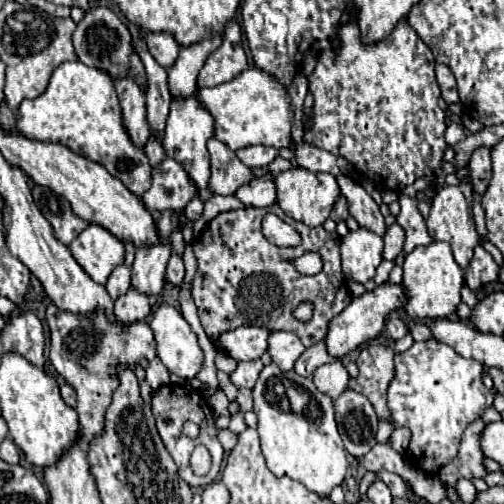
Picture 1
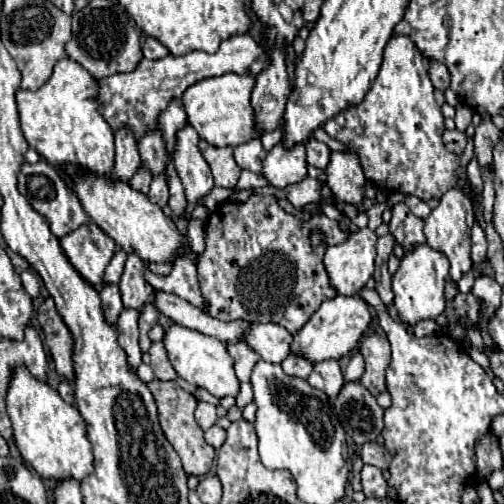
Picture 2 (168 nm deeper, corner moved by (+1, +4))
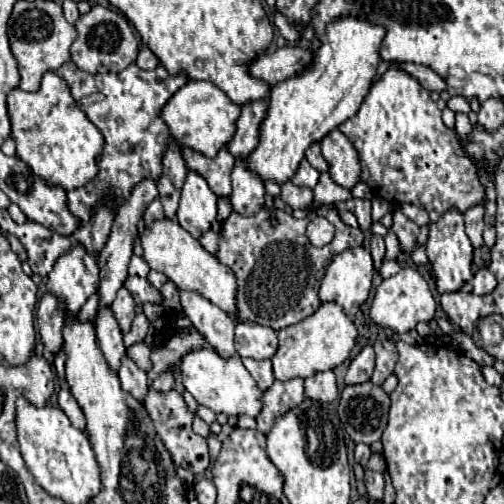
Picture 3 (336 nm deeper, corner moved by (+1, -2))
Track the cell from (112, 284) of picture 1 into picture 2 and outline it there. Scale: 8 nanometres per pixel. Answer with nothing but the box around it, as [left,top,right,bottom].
[101,285,123,325]

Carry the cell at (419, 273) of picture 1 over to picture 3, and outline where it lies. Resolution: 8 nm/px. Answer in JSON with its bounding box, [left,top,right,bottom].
[371,267,435,333]

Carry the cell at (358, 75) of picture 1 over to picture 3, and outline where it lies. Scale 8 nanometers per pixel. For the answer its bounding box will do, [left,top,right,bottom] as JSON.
[339,65,485,213]

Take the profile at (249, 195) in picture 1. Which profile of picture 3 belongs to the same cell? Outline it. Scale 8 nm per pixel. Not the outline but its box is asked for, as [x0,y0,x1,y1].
[289,159,319,187]

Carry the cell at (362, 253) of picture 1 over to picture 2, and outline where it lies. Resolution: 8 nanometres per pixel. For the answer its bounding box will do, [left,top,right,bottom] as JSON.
[325,227,375,295]

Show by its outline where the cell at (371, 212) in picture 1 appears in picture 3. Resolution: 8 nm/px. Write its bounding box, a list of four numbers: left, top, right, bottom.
[321,129,361,191]

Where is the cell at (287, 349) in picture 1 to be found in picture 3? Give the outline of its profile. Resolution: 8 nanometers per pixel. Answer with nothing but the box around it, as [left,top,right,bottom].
[235,323,277,361]

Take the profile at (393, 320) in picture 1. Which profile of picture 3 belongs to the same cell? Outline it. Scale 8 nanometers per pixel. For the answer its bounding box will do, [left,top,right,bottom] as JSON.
[369,235,385,273]

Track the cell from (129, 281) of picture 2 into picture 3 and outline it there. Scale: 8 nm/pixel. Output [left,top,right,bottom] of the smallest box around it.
[111,287,137,333]

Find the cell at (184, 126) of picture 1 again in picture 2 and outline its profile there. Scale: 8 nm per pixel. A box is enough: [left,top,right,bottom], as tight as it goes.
[173,125,213,203]

